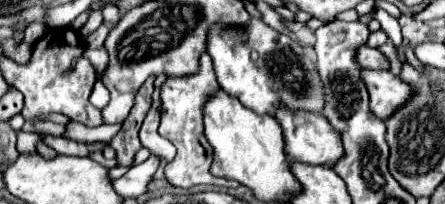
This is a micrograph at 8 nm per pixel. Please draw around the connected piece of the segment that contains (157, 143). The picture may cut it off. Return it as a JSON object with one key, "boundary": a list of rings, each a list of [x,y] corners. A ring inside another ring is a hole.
{"boundary":[[[155,88],[152,95],[152,107],[142,123],[142,129],[140,129],[140,143],[142,143],[142,147],[146,147],[151,153],[158,153],[166,163],[170,163],[176,155],[176,147],[158,133],[160,117],[160,88]]]}

